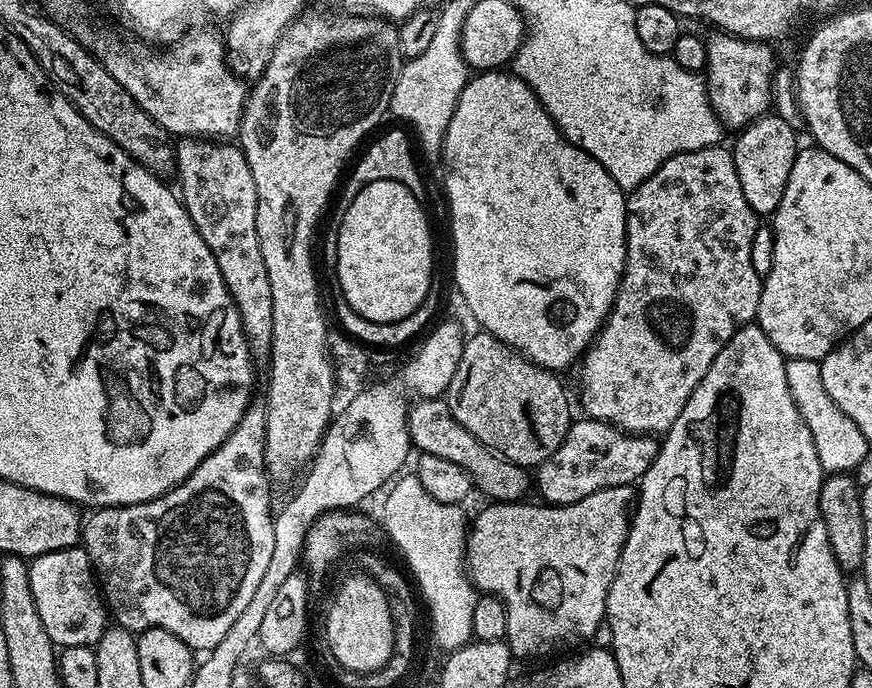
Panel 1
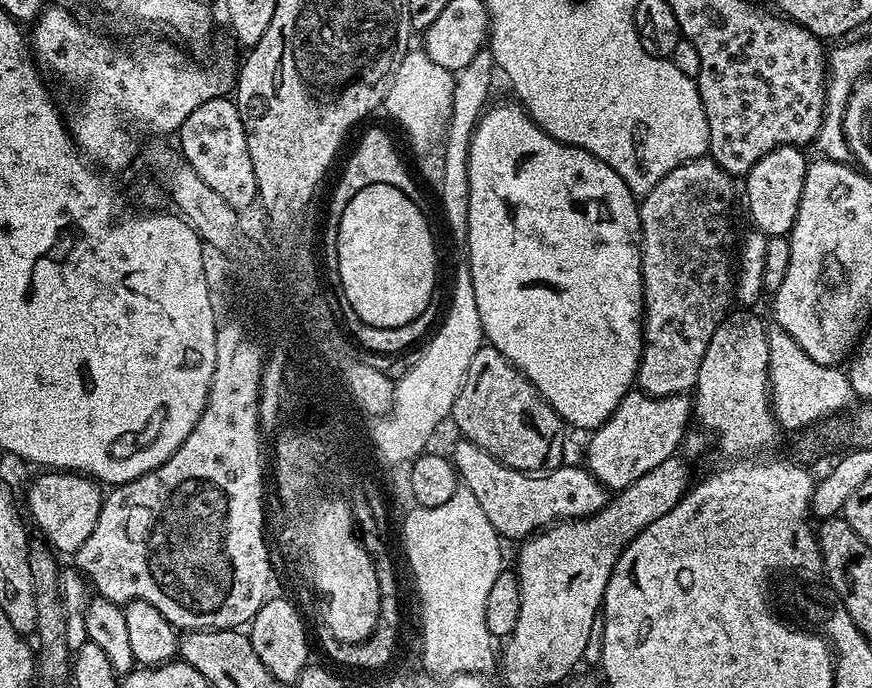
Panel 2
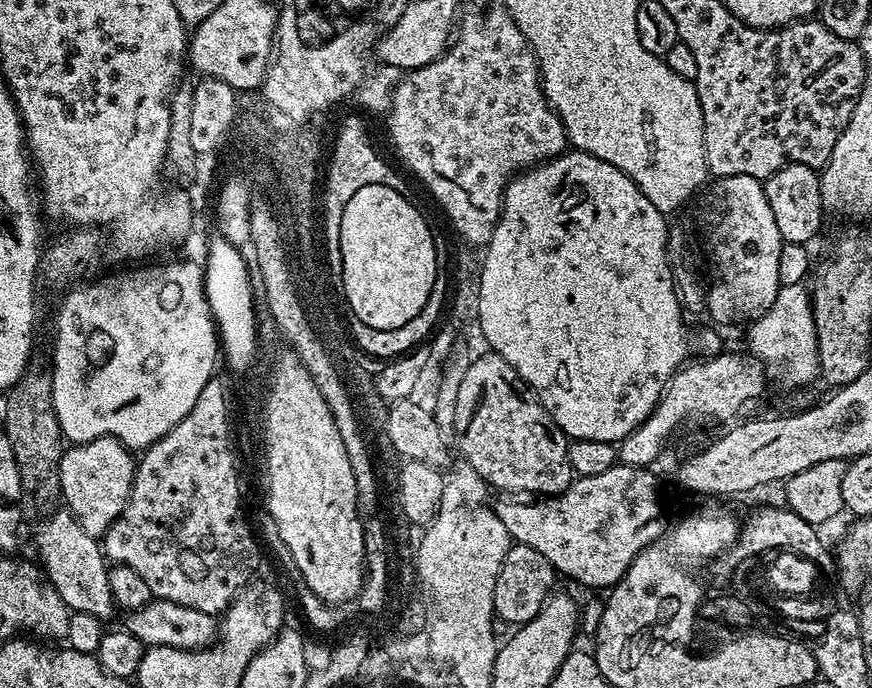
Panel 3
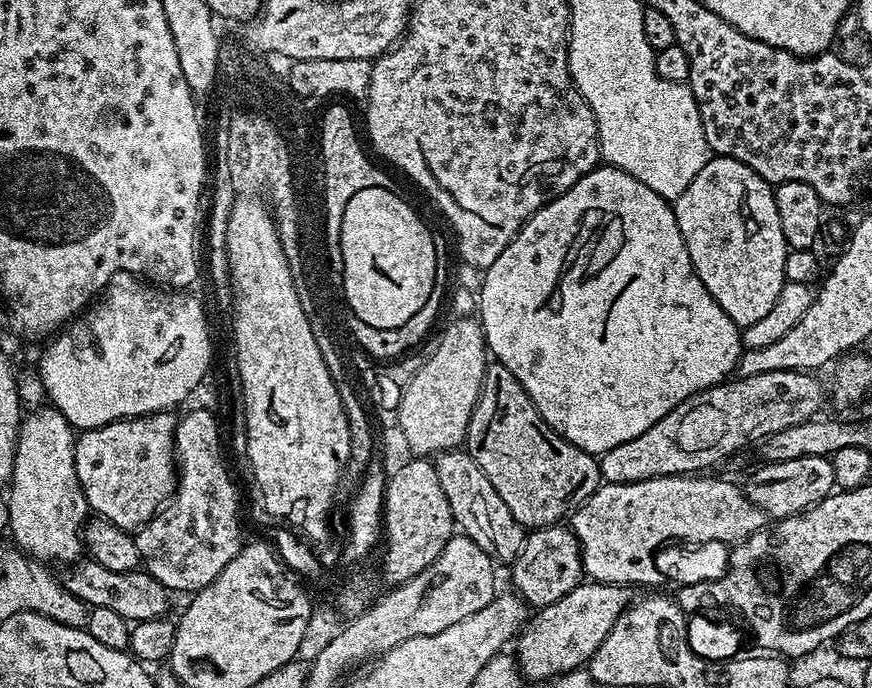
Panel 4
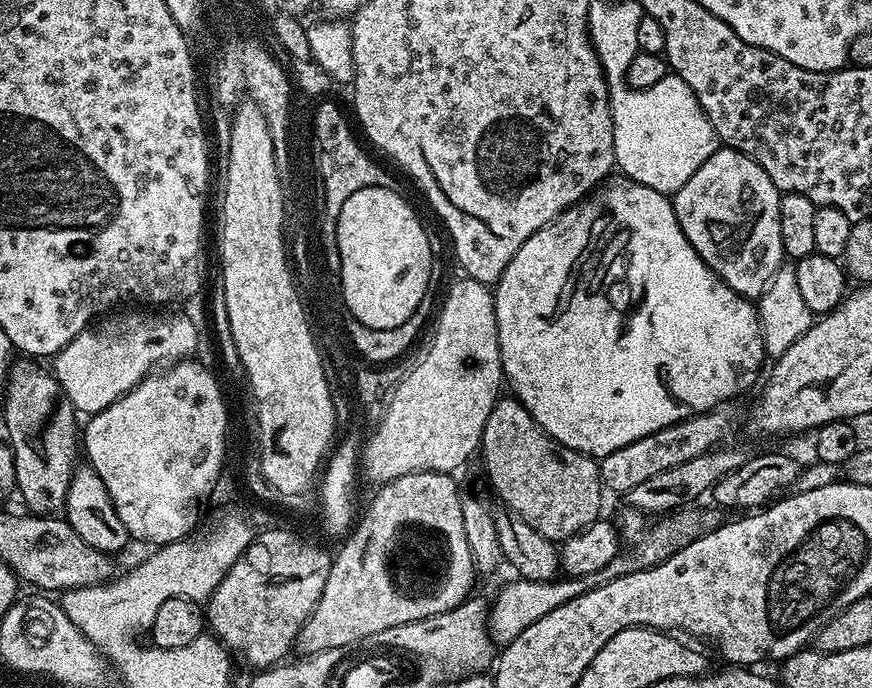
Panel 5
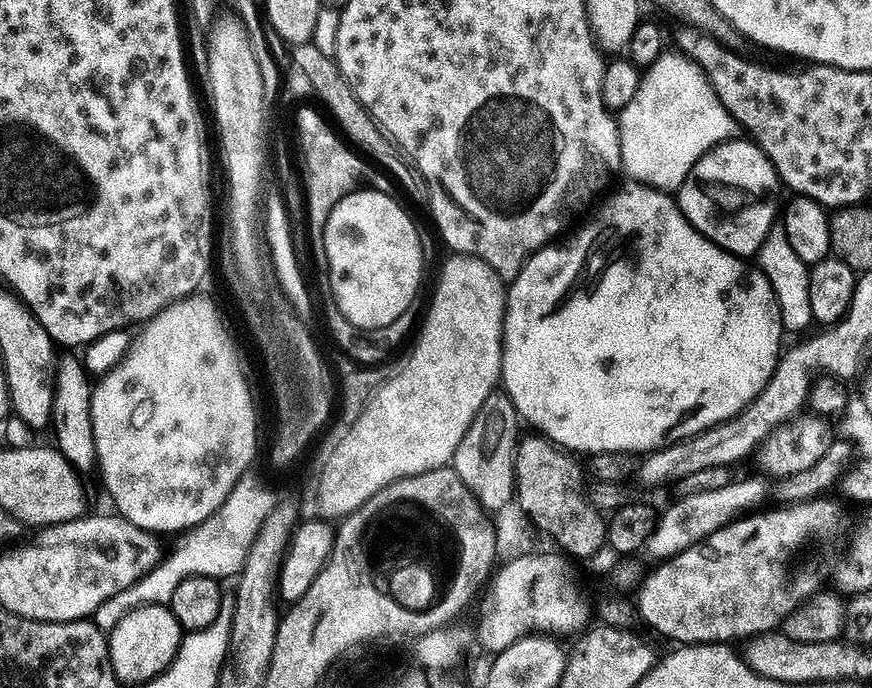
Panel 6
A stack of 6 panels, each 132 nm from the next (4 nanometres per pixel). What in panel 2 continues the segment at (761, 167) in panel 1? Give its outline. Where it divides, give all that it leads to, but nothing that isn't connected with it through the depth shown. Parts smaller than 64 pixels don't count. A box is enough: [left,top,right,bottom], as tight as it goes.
[742,144,810,238]

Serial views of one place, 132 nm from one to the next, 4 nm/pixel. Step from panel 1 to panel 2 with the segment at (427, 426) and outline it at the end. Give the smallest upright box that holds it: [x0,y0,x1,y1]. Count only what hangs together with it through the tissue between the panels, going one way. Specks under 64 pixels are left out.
[450,438,610,542]

